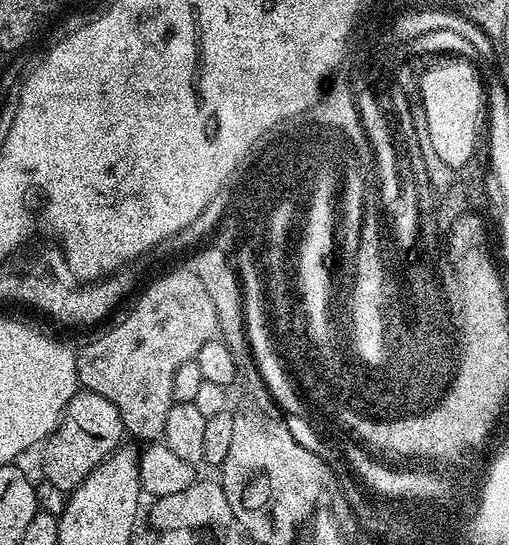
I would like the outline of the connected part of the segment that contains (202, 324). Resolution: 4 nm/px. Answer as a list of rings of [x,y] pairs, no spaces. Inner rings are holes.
[[[191,267],[176,268],[158,277],[137,298],[136,305],[121,324],[114,325],[109,332],[102,333],[97,340],[79,349],[76,378],[81,389],[102,394],[106,402],[114,402],[129,437],[137,436],[140,440],[148,440],[144,442],[156,442],[163,437],[166,414],[170,414],[174,403],[174,374],[178,374],[178,366],[194,360],[198,350],[202,350],[206,342],[217,339],[217,336],[218,314],[214,310],[214,302],[210,302],[210,294],[206,294],[206,286],[202,286],[202,278],[198,278]]]

